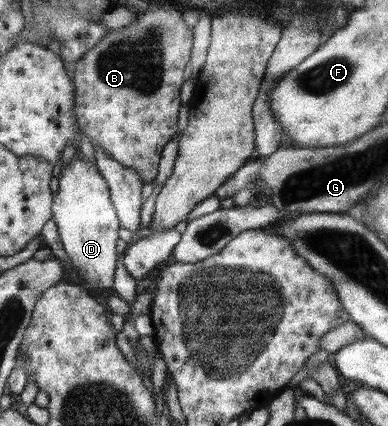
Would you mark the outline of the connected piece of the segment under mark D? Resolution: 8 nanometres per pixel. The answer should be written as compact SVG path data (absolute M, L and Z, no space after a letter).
M81 152L69 154L64 162L56 196L53 197L52 218L58 227L60 240L68 258L80 276L102 290L113 288L118 242L119 218L111 201L109 186L97 166L85 163Z

